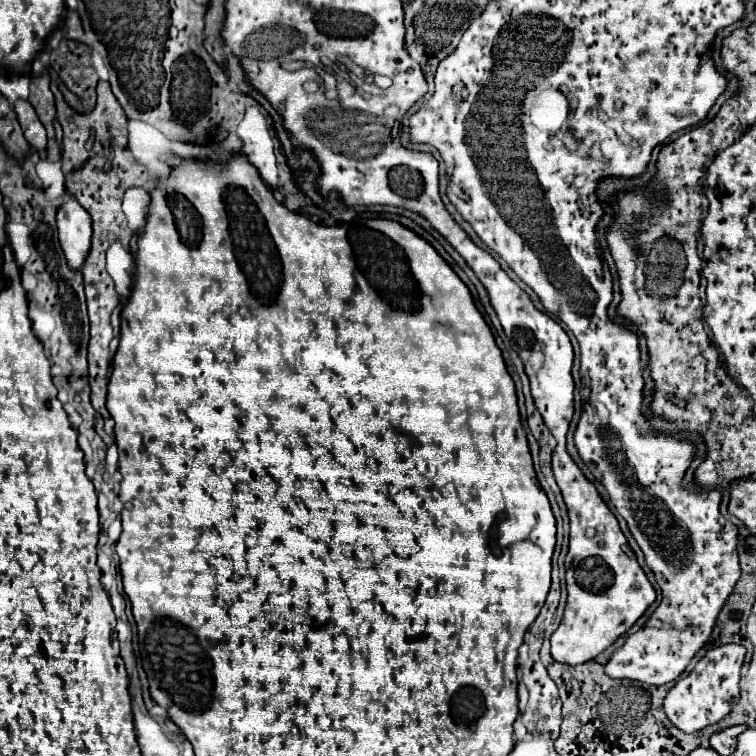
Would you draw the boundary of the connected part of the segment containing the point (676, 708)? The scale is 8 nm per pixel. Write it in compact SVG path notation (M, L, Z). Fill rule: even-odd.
M719 645L703 659L697 661L695 669L677 681L677 685L665 697L665 715L683 733L701 731L707 725L721 721L733 705L739 701L739 675L745 659L745 647L741 645Z

